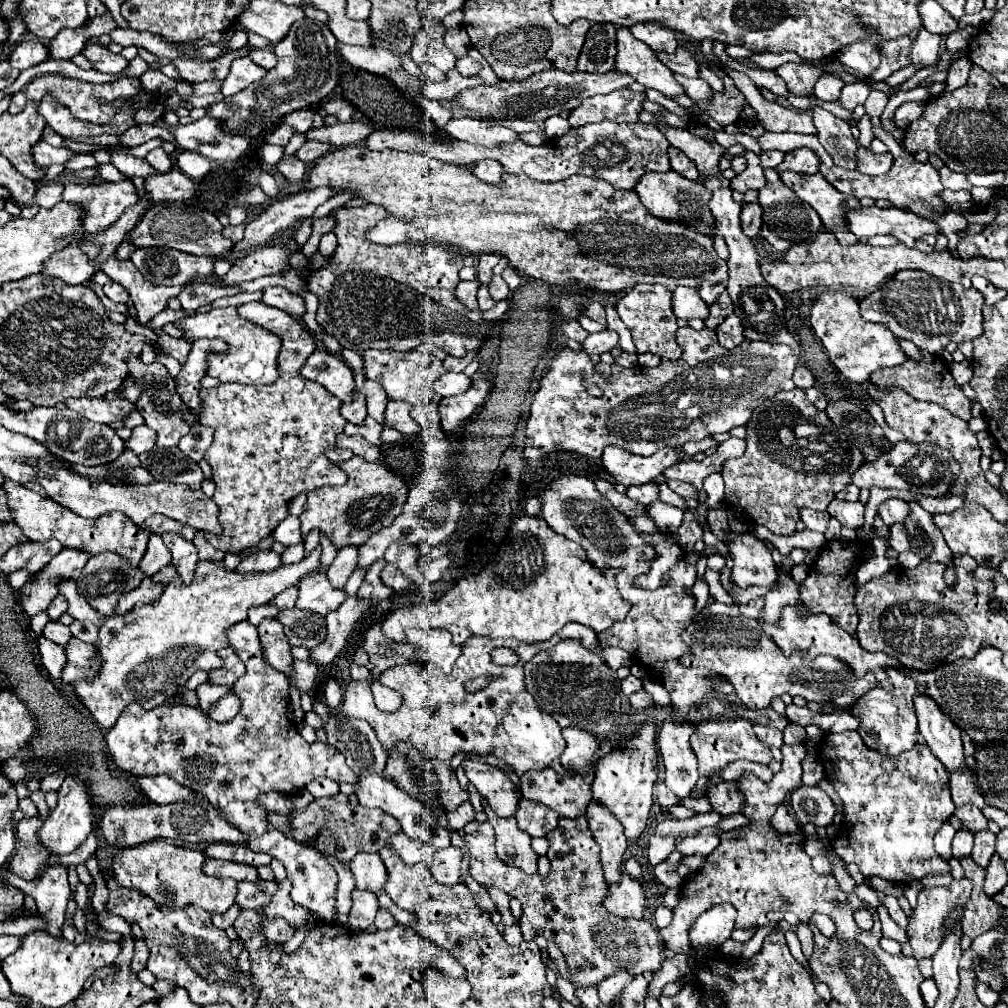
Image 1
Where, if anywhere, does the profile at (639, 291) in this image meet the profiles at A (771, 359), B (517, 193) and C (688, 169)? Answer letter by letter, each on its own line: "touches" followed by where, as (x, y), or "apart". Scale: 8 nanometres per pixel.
A: touches (678, 345)
B: touches (648, 283)
C: apart

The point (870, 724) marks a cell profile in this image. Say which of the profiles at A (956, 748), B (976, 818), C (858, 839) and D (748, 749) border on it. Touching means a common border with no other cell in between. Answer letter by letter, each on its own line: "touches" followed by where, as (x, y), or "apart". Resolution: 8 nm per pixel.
A: touches (916, 718)
B: apart
C: touches (879, 751)
D: apart

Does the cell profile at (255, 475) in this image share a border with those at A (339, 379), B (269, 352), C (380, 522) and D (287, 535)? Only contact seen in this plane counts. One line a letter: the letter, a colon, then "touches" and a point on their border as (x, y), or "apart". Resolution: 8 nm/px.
A: touches (317, 381)
B: touches (276, 356)
C: touches (336, 484)
D: touches (279, 523)

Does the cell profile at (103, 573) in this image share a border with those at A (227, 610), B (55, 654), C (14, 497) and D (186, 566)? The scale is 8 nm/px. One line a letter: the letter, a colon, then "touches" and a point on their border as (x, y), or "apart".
A: touches (90, 604)
B: apart
C: touches (118, 555)
D: apart

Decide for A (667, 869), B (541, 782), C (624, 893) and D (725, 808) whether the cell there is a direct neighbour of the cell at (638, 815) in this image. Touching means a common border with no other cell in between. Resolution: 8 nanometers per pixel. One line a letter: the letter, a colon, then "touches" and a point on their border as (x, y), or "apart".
A: apart
B: touches (590, 787)
C: apart
D: apart

